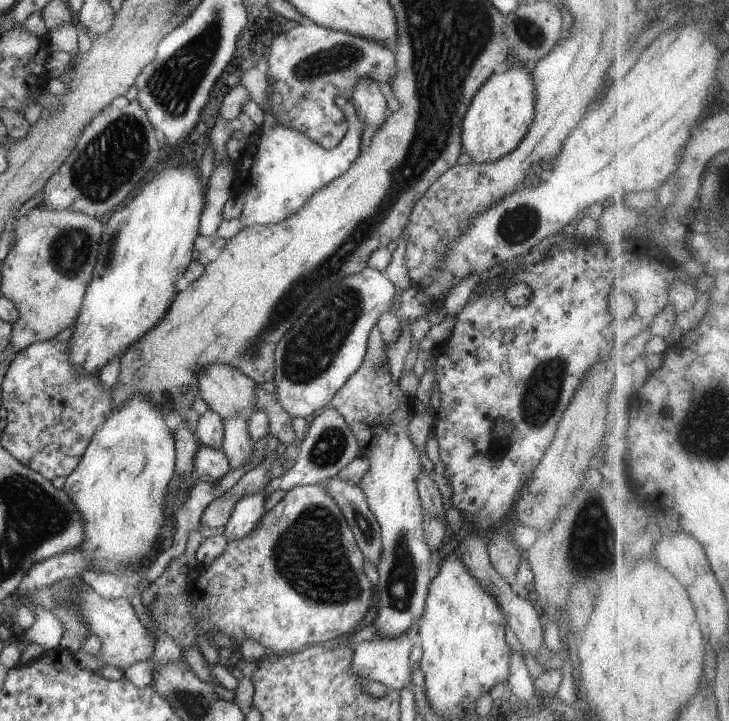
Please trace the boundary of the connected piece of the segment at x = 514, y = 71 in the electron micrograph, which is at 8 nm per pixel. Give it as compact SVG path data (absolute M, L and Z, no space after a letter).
M510 63L503 74L492 74L472 97L464 118L460 142L462 152L471 158L470 163L492 164L510 154L522 142L536 112L536 88L531 72L525 64Z

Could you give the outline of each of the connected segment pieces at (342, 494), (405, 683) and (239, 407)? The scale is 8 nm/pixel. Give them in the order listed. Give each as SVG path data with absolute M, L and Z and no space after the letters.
M336 477L327 478L326 492L334 496L363 557L369 560L375 568L380 562L382 552L382 536L377 518L370 512L366 504L364 492L351 481Z
M416 622L410 632L406 632L404 636L396 636L396 638L390 638L390 636L378 635L374 637L370 642L364 640L360 642L356 648L354 648L354 658L352 658L352 666L350 670L358 676L358 678L364 678L366 681L376 680L376 682L382 682L387 688L392 690L402 690L402 688L408 688L412 692L416 692L416 685L412 682L412 664L409 661L410 652L412 652L413 638L418 635L418 624Z
M209 364L198 370L198 392L223 420L240 412L248 421L256 406L256 382L228 364Z

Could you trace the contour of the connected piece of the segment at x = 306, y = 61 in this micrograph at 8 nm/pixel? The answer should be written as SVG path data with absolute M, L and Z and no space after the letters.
M314 23L296 26L294 30L276 36L270 46L270 56L266 54L266 61L269 66L266 76L270 80L270 88L268 88L270 110L268 113L272 114L280 124L304 133L324 150L338 146L348 128L348 122L335 102L336 98L343 96L348 99L349 97L344 94L350 94L350 90L362 78L370 78L378 84L387 83L392 86L392 76L398 72L395 54L388 46L368 40L368 38L352 36L348 32L330 30L330 28L324 28Z

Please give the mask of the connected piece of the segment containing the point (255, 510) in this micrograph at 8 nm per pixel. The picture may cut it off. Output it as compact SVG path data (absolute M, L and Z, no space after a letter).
M264 489L254 494L248 494L242 498L238 504L234 505L230 518L224 526L224 536L226 542L242 540L250 532L254 532L259 526L261 518L265 515L264 506L266 506L266 492Z

